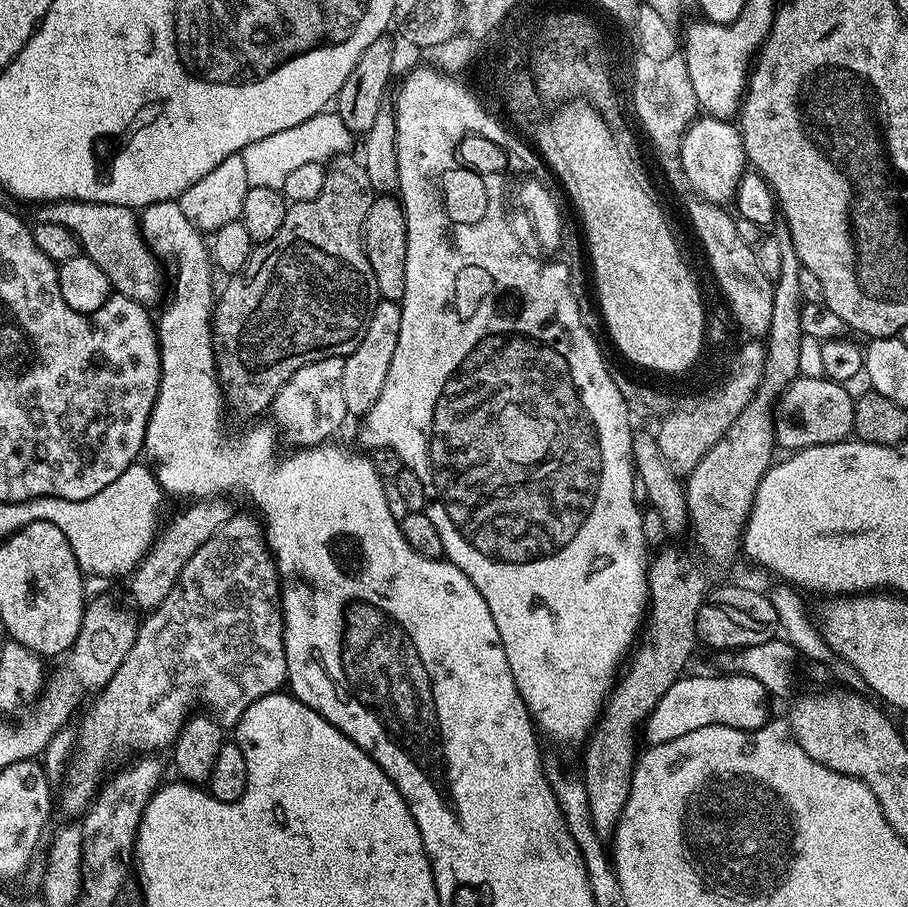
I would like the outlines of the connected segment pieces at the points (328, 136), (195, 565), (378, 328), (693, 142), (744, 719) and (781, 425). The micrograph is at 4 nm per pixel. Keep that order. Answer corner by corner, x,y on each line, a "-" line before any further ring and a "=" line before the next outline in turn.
335,110
322,111
314,118
306,118
306,122
298,122
298,126
290,126
290,130
278,130
278,134
258,138
258,142
250,142
250,146
239,153
246,166
248,187
270,186
283,189
286,177
297,166
303,166
306,162
324,164
334,156
351,153
352,140
354,133
346,130
346,122
342,122
340,113
=
234,514
230,519
218,528
214,535
202,544
191,556
190,561
186,562
182,574
179,575
177,584
171,588
170,593
166,596
168,600
188,600
188,704
195,707
200,701
210,708
208,709
214,718
219,721
221,727
235,727
240,720
241,714
244,713
258,698
266,697
270,693
281,689
287,681
288,667
286,666
285,642
284,642
284,620
281,618
280,606
280,580
276,570
276,563
271,557
267,541
264,539
263,527
261,523
253,517
240,516
=
383,298
375,301
372,317
366,326
366,334
362,334
362,342
349,356
344,357
342,366
342,402
346,402
346,410
353,417
363,417
364,413
378,402
378,394
386,382
386,374
390,371
390,358
394,358
394,346
398,346
398,330
402,322
400,305
394,300
=
701,115
692,121
682,138
678,163
698,196
712,204
727,205
735,197
738,182
746,171
739,127
731,119
719,120
710,115
=
726,672
722,676
686,674
666,690
666,694
645,720
642,734
643,737
646,736
649,745
655,746
712,725
752,731
768,722
768,703
770,697
765,687
757,679
744,673
=
797,376
788,383
788,387
780,393
780,399
774,405
776,417
775,443
787,450
813,448
823,444
837,444
839,440
847,440
853,435
854,412
856,401
853,394
847,392
848,388
843,383
830,380
822,376

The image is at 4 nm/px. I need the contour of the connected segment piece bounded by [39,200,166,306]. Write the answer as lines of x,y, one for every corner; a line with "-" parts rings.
58,200
43,205
39,219
43,222
54,222
66,226
70,234
80,243
80,250
83,255
90,258
90,262
96,263
106,274
113,293
118,296
125,296
134,302
145,306
159,305
166,292
166,276
160,273
161,261
148,249
144,243
144,236
140,232
140,222
137,213
126,206
114,206
113,204
99,204
89,200

